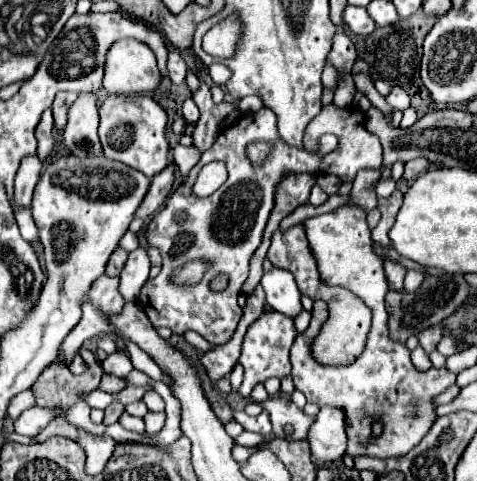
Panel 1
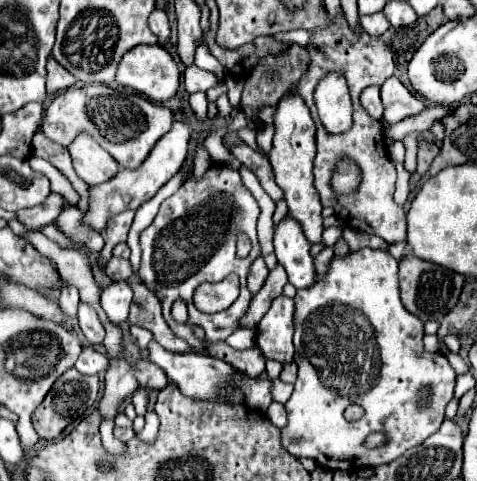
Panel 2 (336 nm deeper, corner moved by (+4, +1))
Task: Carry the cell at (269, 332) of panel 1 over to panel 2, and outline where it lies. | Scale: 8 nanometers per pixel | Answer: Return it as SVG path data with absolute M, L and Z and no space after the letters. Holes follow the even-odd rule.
M278 296L270 310L258 324L256 346L262 350L266 360L276 360L280 364L288 364L294 360L294 300L286 296Z

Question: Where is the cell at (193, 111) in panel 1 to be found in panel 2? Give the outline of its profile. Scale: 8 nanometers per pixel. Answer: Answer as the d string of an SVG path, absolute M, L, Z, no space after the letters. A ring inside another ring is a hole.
M188 66L184 72L184 86L188 94L194 92L206 92L208 88L212 88L218 82L218 78L212 72L200 70L198 66Z

